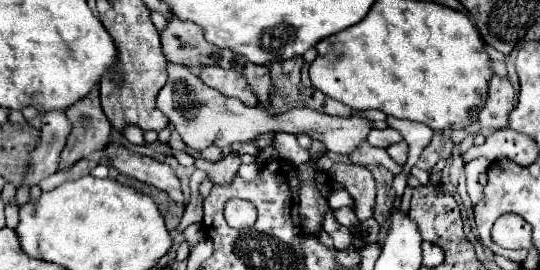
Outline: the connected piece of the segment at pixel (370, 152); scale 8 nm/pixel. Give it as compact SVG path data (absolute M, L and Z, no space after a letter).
M362 142L360 148L356 148L356 152L350 154L350 158L354 162L360 162L362 166L370 166L370 164L380 164L388 170L392 171L394 175L402 171L402 166L398 162L394 162L388 152L384 148L376 148L376 146L370 146L368 142Z

